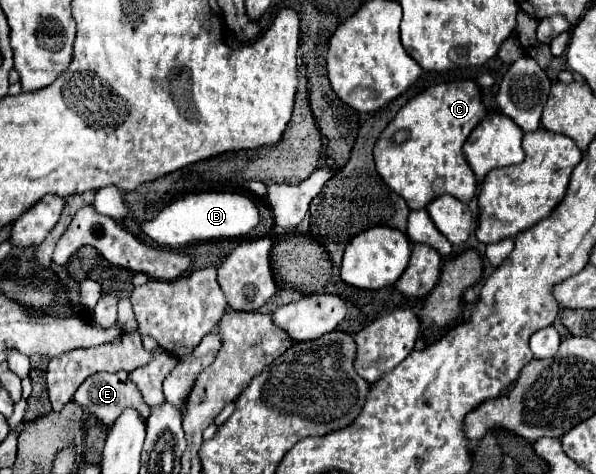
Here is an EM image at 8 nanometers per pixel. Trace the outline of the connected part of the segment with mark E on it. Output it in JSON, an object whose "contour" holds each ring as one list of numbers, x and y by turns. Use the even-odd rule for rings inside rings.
{"contour":[[95,373,87,377,73,395,73,401,91,411,103,425,111,427,123,409,135,409,143,417,143,423,151,415,151,407,143,401,137,385,129,379,129,373]]}

